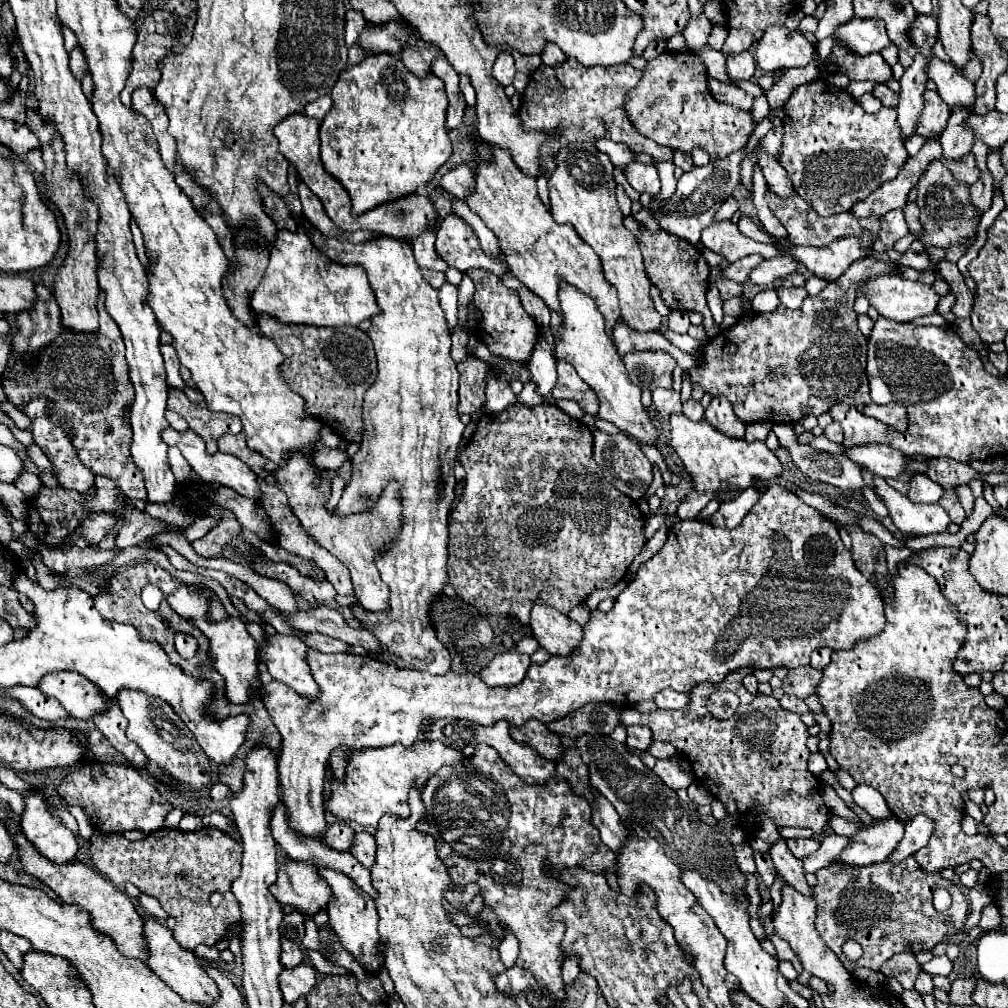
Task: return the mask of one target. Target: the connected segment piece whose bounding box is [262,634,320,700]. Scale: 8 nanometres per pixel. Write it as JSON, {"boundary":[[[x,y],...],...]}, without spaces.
{"boundary":[[[266,636],[268,646],[262,648],[264,660],[268,664],[268,672],[274,680],[284,682],[292,690],[296,690],[300,696],[318,700],[320,688],[312,678],[312,672],[306,662],[308,646],[300,638],[292,636]]]}

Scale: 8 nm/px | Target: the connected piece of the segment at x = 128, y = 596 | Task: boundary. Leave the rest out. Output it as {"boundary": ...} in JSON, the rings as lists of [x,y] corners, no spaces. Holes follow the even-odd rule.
{"boundary":[[[144,562],[144,564],[138,564],[138,566],[130,566],[130,568],[120,568],[118,574],[112,578],[110,582],[110,592],[100,592],[96,598],[94,598],[94,608],[106,618],[106,620],[114,620],[114,622],[124,622],[124,624],[132,624],[136,626],[142,636],[146,638],[152,638],[156,642],[160,642],[164,646],[164,650],[168,652],[168,658],[172,658],[172,662],[180,662],[180,654],[176,652],[174,648],[174,632],[190,632],[192,634],[192,624],[188,624],[188,620],[180,620],[180,616],[176,616],[176,612],[172,612],[172,608],[168,608],[168,600],[164,598],[160,608],[156,612],[148,610],[144,604],[142,604],[142,598],[140,598],[140,592],[144,586],[148,584],[156,584],[158,588],[162,588],[164,596],[170,596],[176,588],[180,588],[180,580],[172,578],[164,568],[160,568],[158,564],[154,562]],[[164,622],[170,622],[170,626],[164,626]]]}

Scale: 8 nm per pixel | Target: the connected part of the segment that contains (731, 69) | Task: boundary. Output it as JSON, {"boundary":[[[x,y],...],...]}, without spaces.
{"boundary":[[[750,52],[728,56],[726,72],[728,72],[732,86],[736,86],[736,82],[740,82],[740,80],[750,80],[754,76],[754,70],[756,70],[756,62]]]}

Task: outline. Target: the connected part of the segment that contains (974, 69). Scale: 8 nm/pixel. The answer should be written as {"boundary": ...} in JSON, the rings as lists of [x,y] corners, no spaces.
{"boundary":[[[970,52],[968,68],[958,68],[958,70],[964,74],[964,78],[968,78],[968,80],[972,80],[972,82],[976,82],[976,80],[980,78],[980,72],[982,72],[982,64],[980,64],[980,60],[978,60],[976,52]]]}

